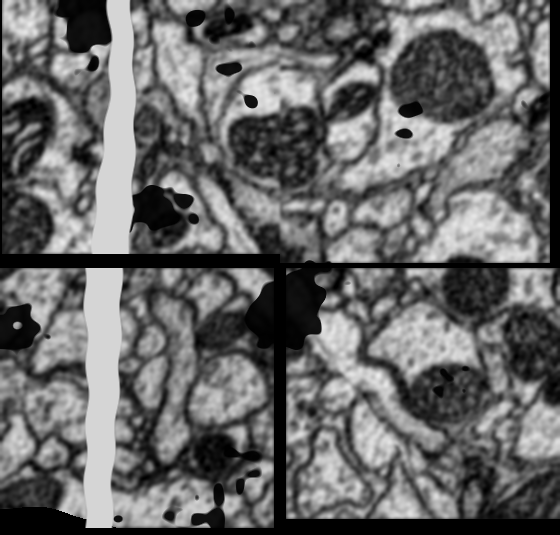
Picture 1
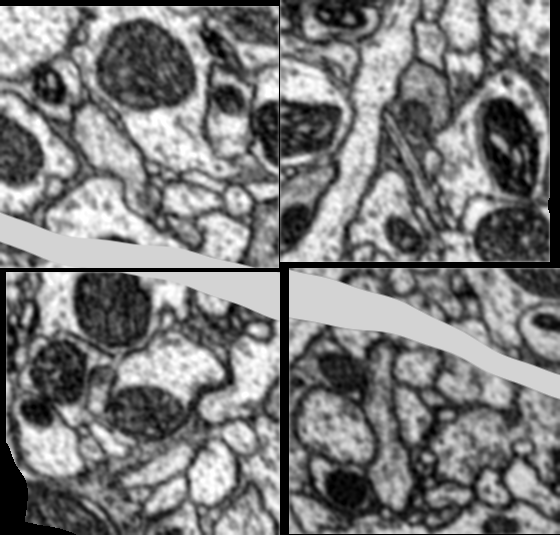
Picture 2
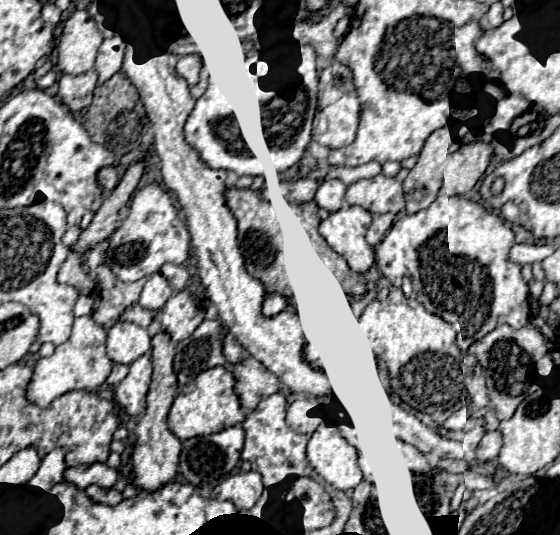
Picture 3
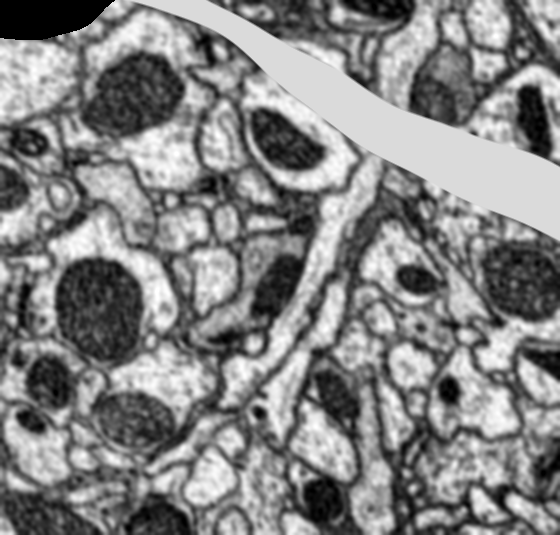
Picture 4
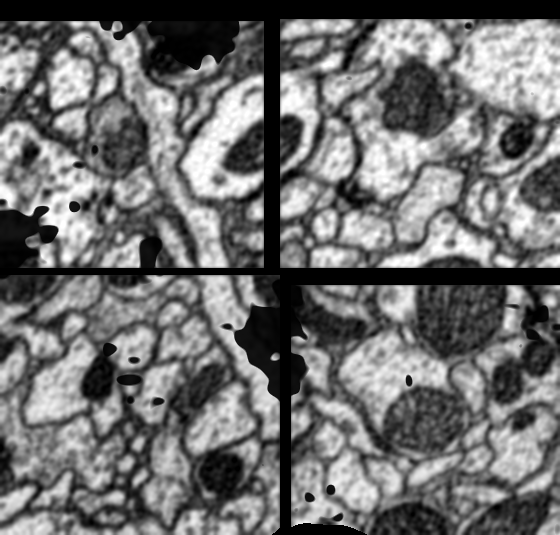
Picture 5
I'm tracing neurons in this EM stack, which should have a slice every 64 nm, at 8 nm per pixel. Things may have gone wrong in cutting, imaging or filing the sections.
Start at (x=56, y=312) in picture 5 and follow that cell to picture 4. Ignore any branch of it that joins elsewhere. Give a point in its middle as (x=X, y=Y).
(x=464, y=301)

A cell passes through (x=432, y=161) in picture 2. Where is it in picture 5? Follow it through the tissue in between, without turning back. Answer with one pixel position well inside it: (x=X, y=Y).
(x=107, y=213)

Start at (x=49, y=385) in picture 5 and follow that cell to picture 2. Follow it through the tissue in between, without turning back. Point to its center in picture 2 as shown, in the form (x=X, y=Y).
(x=467, y=379)

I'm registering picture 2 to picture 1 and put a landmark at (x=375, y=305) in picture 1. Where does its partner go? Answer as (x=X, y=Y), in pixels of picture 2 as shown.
(x=211, y=333)

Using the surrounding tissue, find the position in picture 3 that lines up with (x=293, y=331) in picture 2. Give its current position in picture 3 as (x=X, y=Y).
(x=244, y=309)

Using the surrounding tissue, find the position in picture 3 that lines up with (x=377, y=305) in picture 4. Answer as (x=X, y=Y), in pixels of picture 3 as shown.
(x=159, y=284)

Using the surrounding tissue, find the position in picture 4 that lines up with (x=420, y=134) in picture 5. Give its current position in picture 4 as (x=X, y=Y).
(x=129, y=132)

